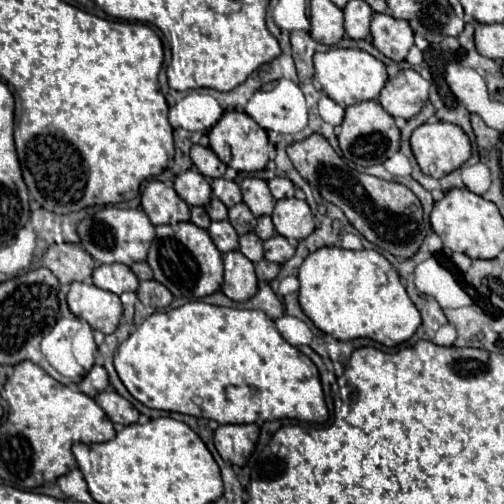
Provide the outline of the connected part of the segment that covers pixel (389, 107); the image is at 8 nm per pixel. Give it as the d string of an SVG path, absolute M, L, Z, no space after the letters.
M400 70L394 78L388 78L378 102L390 116L410 120L426 104L428 88L430 82L416 70Z

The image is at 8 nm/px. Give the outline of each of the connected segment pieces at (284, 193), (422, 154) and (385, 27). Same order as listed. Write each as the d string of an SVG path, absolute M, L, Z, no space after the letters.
M278 176L272 178L272 180L268 180L268 186L270 186L272 196L276 200L280 200L280 198L292 198L294 190L296 190L296 186L288 178L278 178Z
M426 122L412 132L410 146L426 176L442 178L470 158L470 140L464 130L448 122Z
M374 14L370 24L372 44L390 60L402 62L414 44L412 28L406 20L396 20L390 14Z

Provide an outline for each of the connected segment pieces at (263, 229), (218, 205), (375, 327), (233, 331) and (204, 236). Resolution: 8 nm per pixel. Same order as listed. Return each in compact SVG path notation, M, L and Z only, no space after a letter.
M260 216L258 218L258 226L256 226L256 236L260 236L260 240L268 240L270 236L274 236L274 224L270 216Z
M214 196L212 202L206 206L206 212L212 220L226 220L228 218L228 208Z
M320 248L306 256L298 269L300 288L298 300L304 314L314 322L314 326L336 340L354 340L354 338L370 338L388 348L394 348L412 338L416 328L420 326L420 312L410 302L406 288L392 268L392 264L376 250L344 250L344 248Z
M188 302L180 308L156 311L120 344L114 356L114 366L128 392L154 410L190 414L216 420L218 424L262 424L280 418L302 422L328 420L328 408L314 362L298 348L290 346L276 330L274 320L270 320L262 310L238 310L206 302Z
M192 222L156 226L156 238L146 262L154 272L154 280L164 284L176 298L204 298L222 286L222 254L216 250L208 232Z

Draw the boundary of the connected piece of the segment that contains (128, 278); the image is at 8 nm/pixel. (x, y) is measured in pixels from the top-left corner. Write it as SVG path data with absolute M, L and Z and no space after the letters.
M100 264L92 274L92 284L108 292L122 294L136 292L138 278L126 264Z

